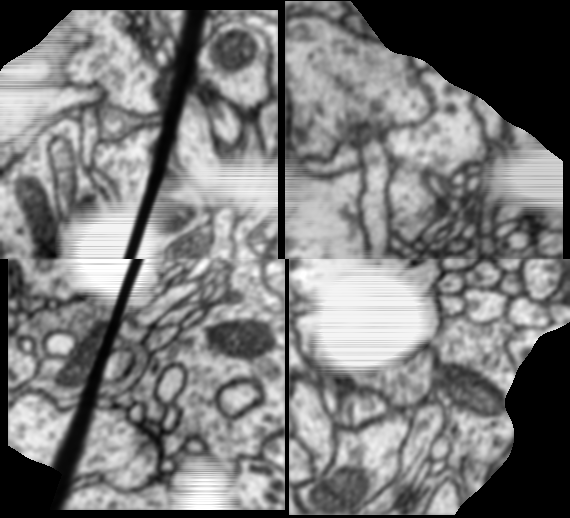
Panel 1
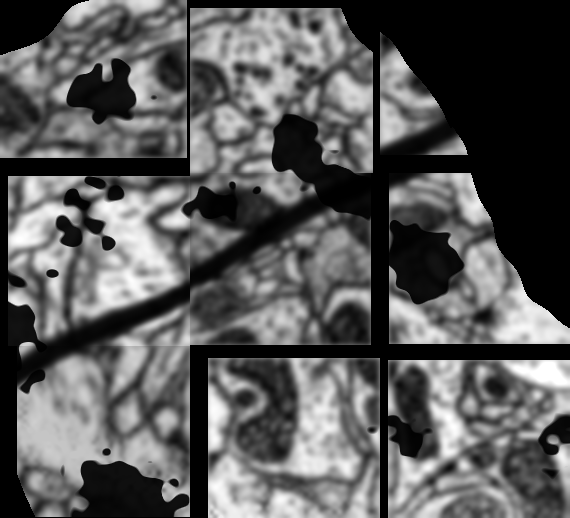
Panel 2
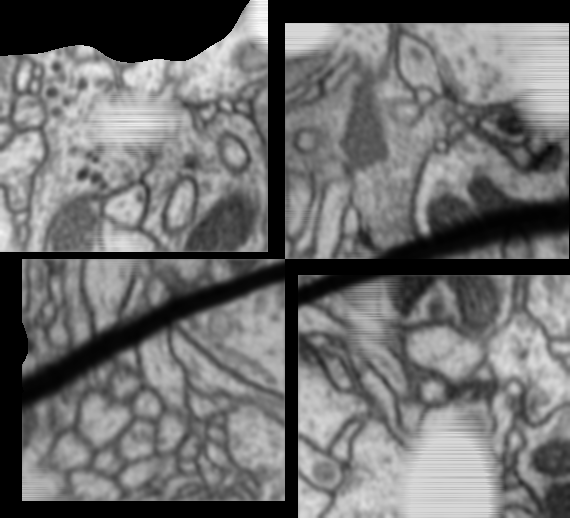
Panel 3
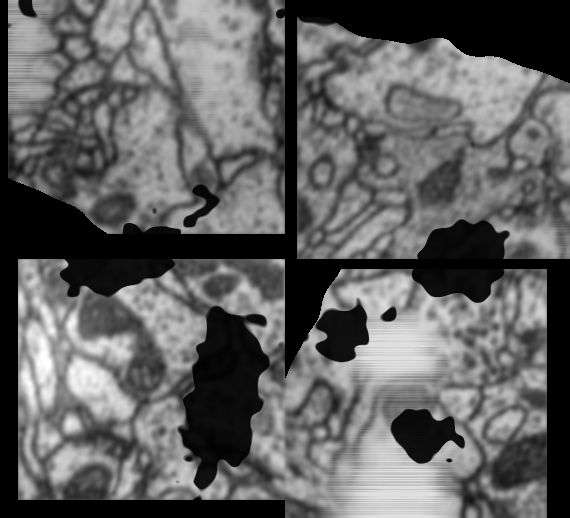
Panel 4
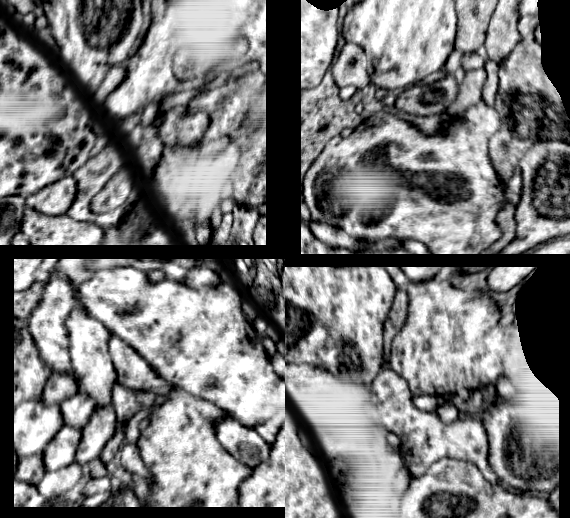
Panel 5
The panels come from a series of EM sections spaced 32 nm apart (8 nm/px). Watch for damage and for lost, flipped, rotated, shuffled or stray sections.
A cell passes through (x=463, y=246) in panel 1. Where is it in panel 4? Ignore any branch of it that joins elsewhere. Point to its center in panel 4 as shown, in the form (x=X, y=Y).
(x=87, y=97)

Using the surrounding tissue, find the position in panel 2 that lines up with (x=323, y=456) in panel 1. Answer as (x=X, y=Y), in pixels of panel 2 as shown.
(x=196, y=123)

